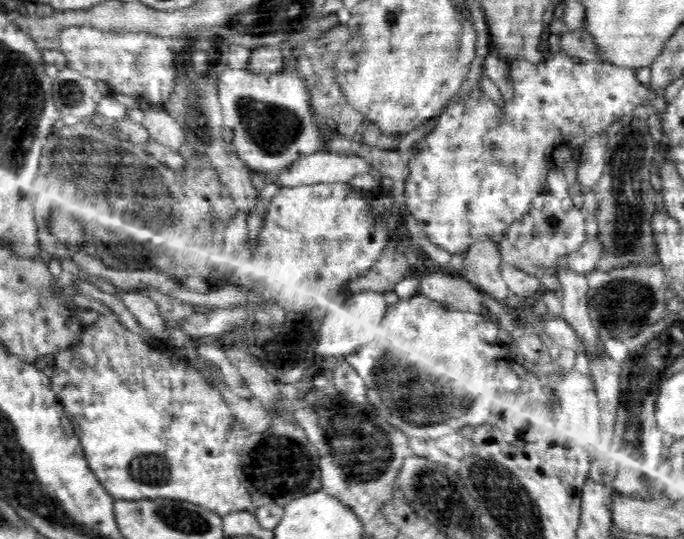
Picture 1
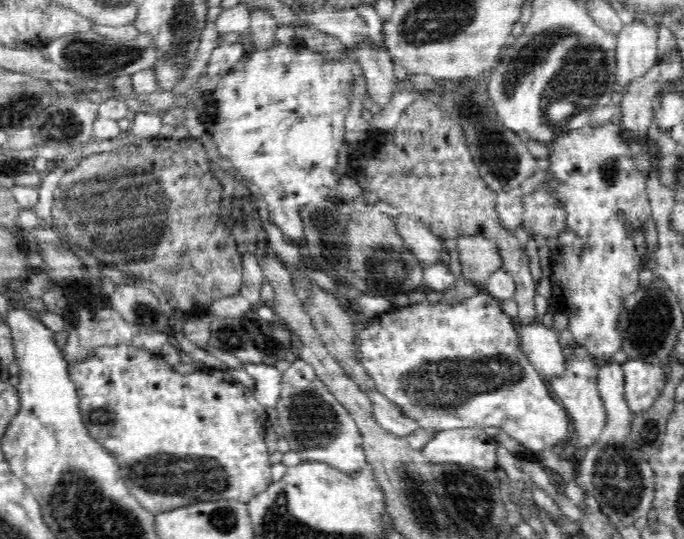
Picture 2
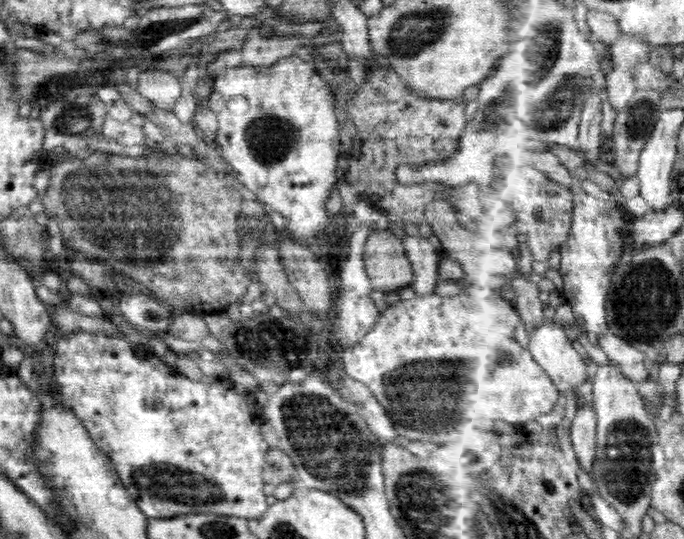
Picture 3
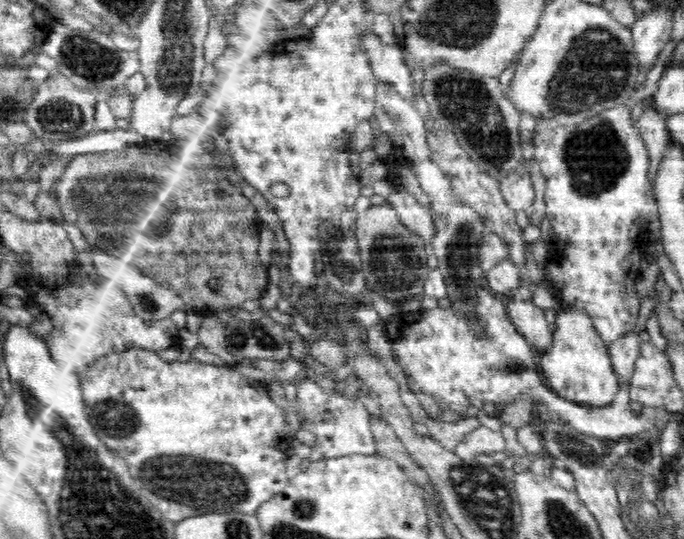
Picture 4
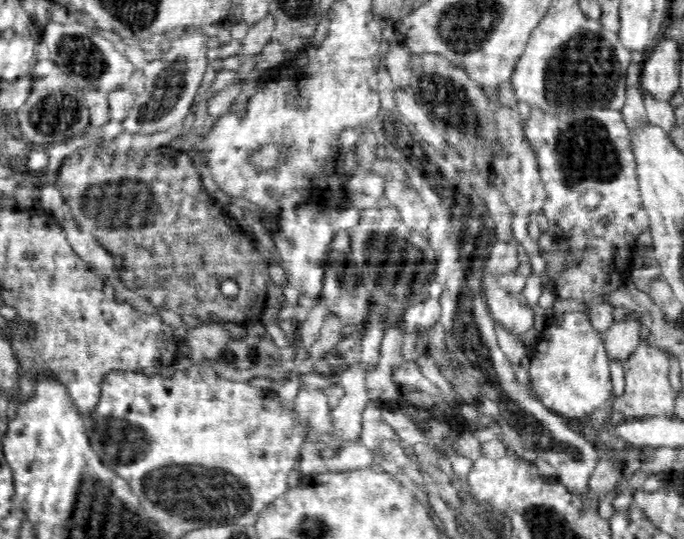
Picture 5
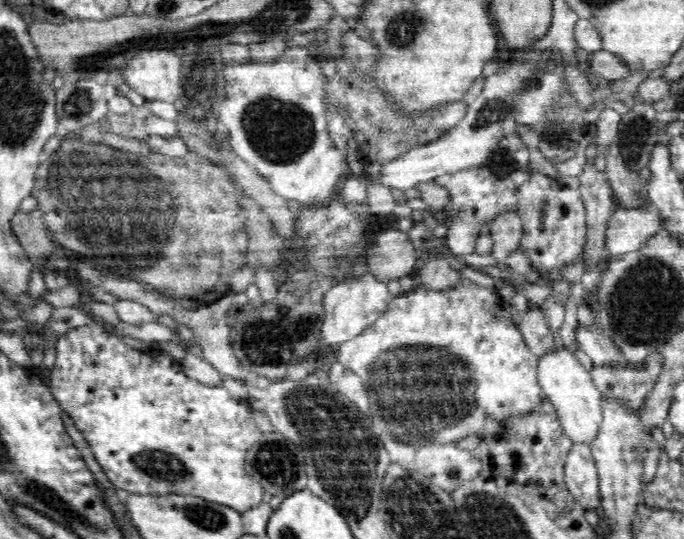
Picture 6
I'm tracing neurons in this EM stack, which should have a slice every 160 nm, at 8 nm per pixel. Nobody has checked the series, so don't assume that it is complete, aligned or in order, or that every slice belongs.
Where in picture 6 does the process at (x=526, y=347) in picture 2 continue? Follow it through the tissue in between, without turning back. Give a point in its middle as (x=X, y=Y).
(x=566, y=382)

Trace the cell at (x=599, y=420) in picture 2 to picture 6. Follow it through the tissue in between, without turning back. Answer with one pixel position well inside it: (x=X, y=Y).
(x=582, y=478)

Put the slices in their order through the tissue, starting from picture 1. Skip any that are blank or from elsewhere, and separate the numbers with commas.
1, 6, 3, 2, 4, 5

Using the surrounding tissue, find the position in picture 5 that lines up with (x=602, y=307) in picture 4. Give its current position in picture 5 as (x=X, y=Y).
(x=595, y=310)

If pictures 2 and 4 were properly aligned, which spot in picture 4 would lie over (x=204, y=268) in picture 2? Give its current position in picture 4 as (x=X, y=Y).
(x=219, y=267)

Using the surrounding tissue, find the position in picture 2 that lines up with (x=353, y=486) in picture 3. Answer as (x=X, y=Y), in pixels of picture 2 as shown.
(x=342, y=466)

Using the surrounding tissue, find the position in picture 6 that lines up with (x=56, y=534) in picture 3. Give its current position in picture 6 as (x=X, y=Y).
(x=59, y=518)

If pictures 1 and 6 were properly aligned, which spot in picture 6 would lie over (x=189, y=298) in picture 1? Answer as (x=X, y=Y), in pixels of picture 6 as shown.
(x=176, y=301)

